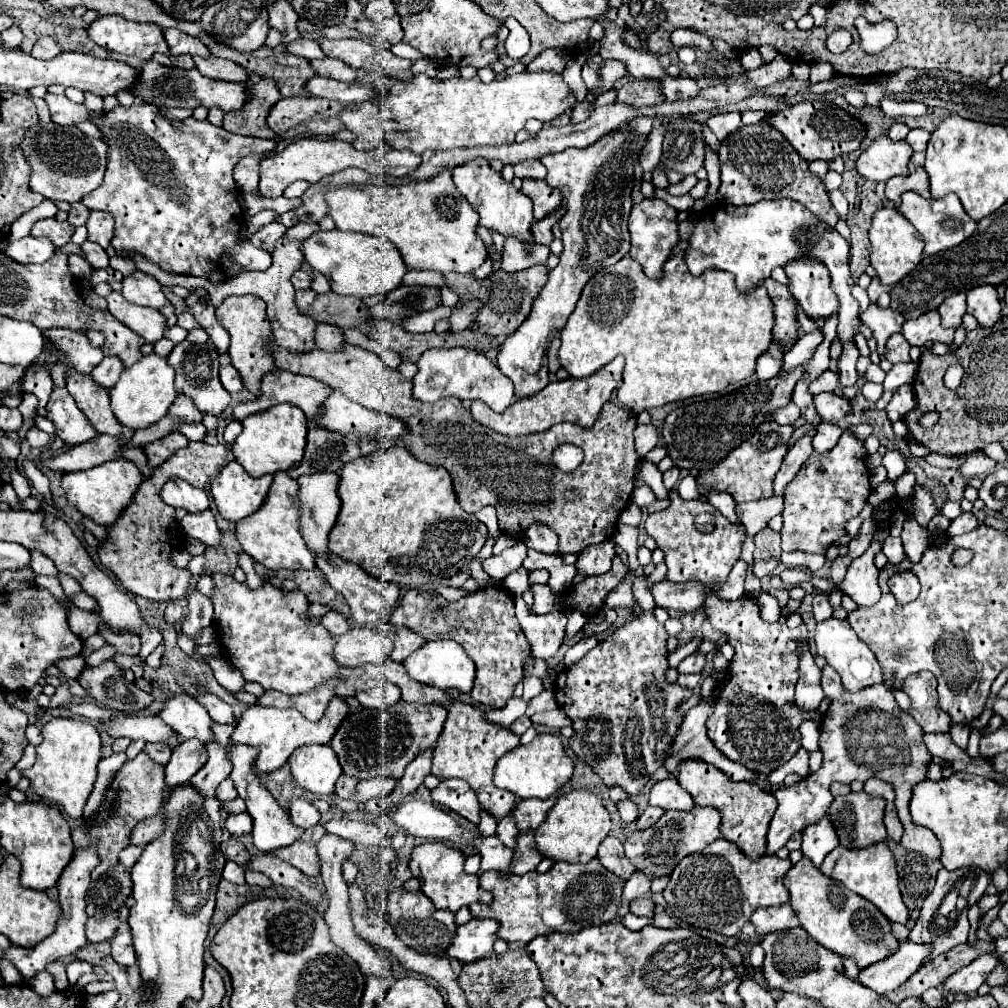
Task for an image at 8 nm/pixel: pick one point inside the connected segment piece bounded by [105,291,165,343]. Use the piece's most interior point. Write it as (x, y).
(145, 321)

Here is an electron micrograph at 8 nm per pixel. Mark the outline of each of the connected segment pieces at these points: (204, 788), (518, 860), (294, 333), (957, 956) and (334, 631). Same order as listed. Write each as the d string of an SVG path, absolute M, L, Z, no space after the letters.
M213 723L213 739L207 743L209 761L203 765L203 769L197 771L197 775L191 777L191 785L197 787L203 795L215 795L215 787L229 777L231 773L231 759L227 755L227 747L231 745L231 733L235 729L235 723Z
M521 831L517 835L517 845L513 851L515 855L511 859L511 873L515 875L525 875L529 871L535 871L535 867L543 859L535 847L533 831Z
M279 239L275 243L275 251L273 251L273 265L267 269L267 271L247 271L239 277L229 277L225 283L219 283L219 285L213 285L213 283L207 281L201 277L194 277L190 275L167 273L167 271L161 271L157 265L149 263L147 259L141 255L135 253L129 253L128 251L122 251L121 255L131 256L135 261L135 267L151 277L155 277L161 285L167 286L182 286L189 290L196 288L204 288L211 297L211 303L215 307L219 307L219 297L229 297L229 295L257 295L261 297L265 303L267 303L267 317L271 321L271 329L273 329L273 335L275 339L279 339L279 345L289 349L289 351L311 351L315 349L315 319L303 315L299 311L299 307L295 307L295 289L291 285L291 275L301 267L301 261L303 261L303 251L301 251L301 245L297 241L285 241L285 239Z
M977 941L973 947L971 945L959 945L953 947L951 951L935 957L931 963L925 963L915 975L911 975L911 979L907 979L907 983L903 983L899 989L895 989L893 993L887 993L885 997L893 1003L901 1003L907 997L921 997L927 989L931 987L943 987L943 983L961 967L969 965L975 957L979 957L981 953L989 953L995 951L993 943L987 941Z
M329 611L327 615L323 615L321 617L321 623L323 623L323 627L327 627L327 631L333 637L339 637L339 635L343 635L349 629L347 619L341 613L335 613L335 611Z

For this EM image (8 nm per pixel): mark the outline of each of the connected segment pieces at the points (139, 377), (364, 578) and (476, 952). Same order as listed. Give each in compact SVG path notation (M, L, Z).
M155 353L145 355L135 365L127 367L121 373L121 379L117 381L117 385L109 389L111 409L113 409L115 417L131 429L145 429L145 427L157 423L159 419L163 419L169 413L169 407L179 397L173 381L175 381L175 371L167 363L165 357L159 357Z
M329 551L329 557L317 555L317 567L325 573L329 585L347 599L347 603L351 607L351 615L353 615L353 619L355 619L355 623L359 627L377 625L381 617L393 613L393 609L395 609L395 605L397 605L397 601L401 597L401 591L399 591L399 587L395 583L375 579L373 575L367 575L359 565L343 561L339 555L335 555L331 551Z
M471 919L469 923L457 927L457 937L447 949L447 955L459 959L461 963L485 959L493 953L497 931L499 923L495 923L495 919Z

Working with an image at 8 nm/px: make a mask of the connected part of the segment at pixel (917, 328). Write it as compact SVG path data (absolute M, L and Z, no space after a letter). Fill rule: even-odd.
M927 311L917 319L909 319L903 325L903 337L917 347L923 347L929 341L941 341L941 343L951 343L953 341L953 333L949 327L941 325L939 319L939 311Z

